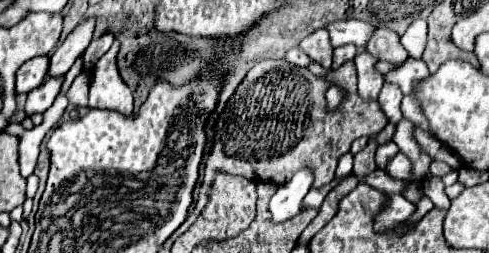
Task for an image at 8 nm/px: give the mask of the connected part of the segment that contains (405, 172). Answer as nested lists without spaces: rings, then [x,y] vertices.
[[[397,152],[385,166],[385,172],[393,178],[393,180],[403,180],[405,182],[405,188],[401,190],[401,194],[407,192],[407,186],[411,184],[411,160],[403,154],[403,152]]]

